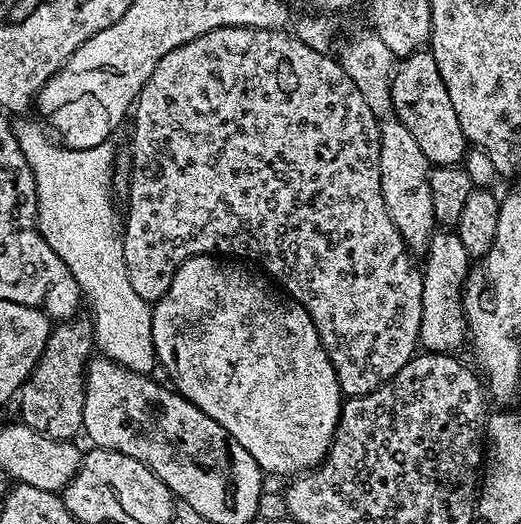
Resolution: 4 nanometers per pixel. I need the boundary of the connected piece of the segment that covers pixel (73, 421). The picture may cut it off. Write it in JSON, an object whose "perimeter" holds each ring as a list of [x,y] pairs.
{"perimeter":[[[81,319],[58,323],[50,331],[41,360],[21,385],[20,423],[47,438],[72,441],[83,428],[85,373],[95,352],[95,339],[92,319]]]}

